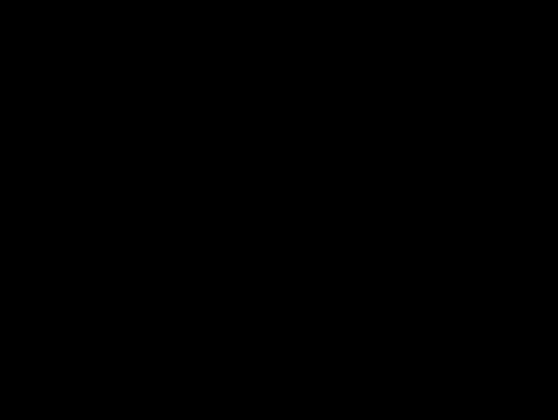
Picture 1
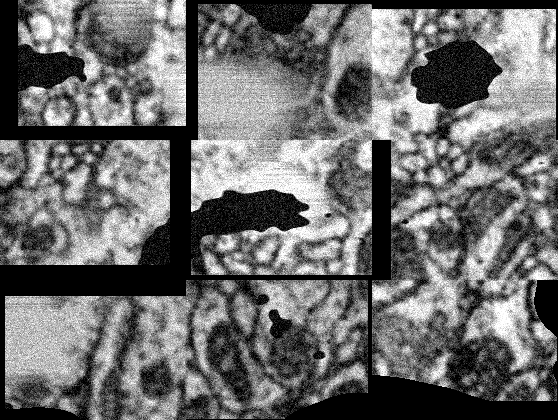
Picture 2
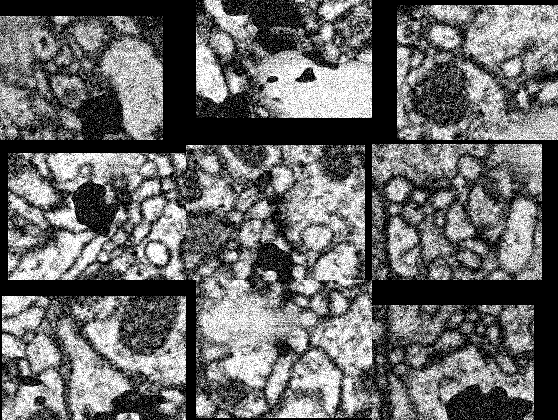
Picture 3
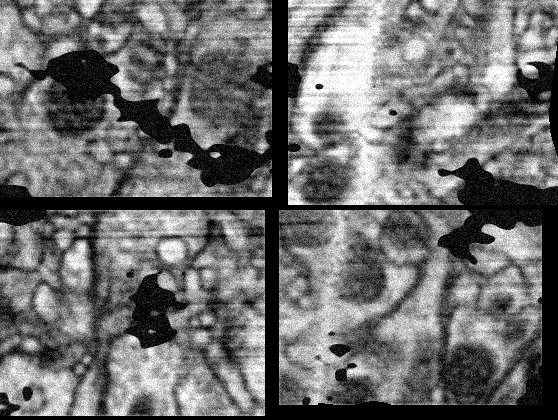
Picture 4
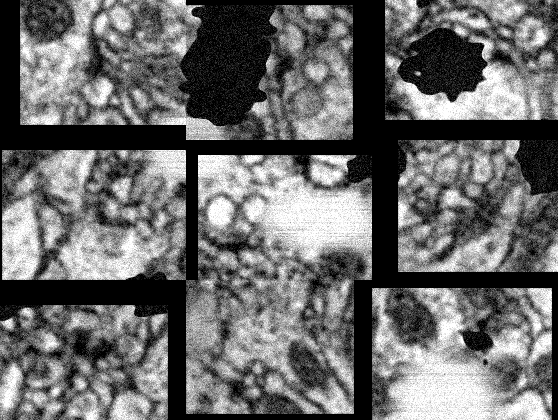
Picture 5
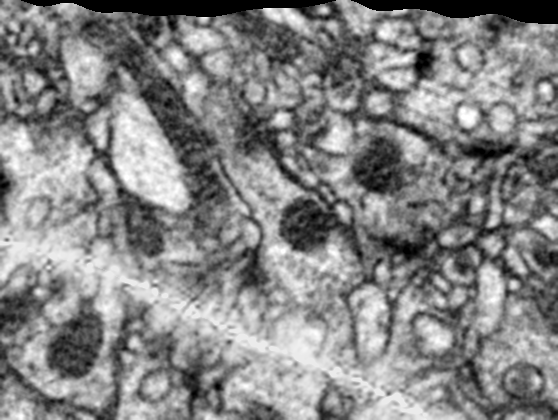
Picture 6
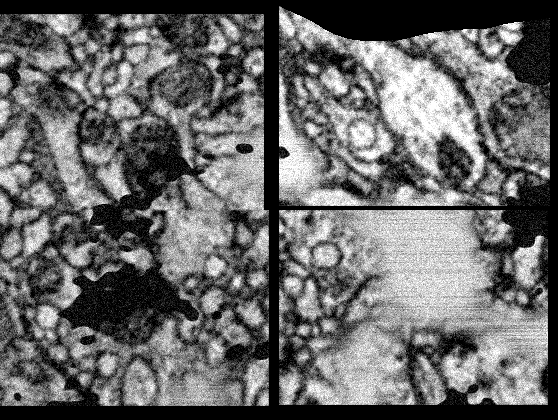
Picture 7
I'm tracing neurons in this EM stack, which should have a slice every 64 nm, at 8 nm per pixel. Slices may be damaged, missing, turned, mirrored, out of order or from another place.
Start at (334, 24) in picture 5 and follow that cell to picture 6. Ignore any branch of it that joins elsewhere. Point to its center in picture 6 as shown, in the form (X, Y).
(132, 343)

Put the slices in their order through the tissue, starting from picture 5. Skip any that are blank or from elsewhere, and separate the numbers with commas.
5, 6, 3, 4, 7, 2

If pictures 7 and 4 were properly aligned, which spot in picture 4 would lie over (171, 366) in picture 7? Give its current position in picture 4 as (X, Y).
(39, 162)

